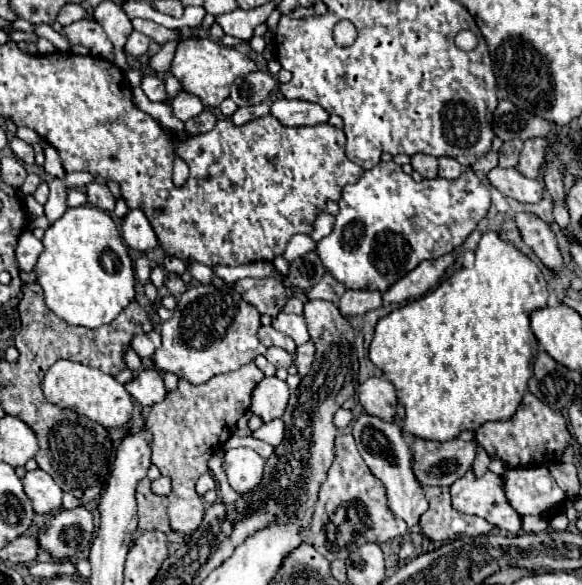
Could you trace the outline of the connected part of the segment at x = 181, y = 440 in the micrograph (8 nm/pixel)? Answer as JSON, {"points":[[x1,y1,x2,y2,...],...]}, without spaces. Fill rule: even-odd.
{"points":[[249,362,235,372,219,374,205,384,191,384,185,378,179,386,165,396,163,402,153,404,145,420,145,426,153,432,153,464,161,470,161,476,171,478,169,494,169,520,171,528,181,534,191,534,203,520,203,498,195,492,195,482,201,474,209,472,209,458,235,434,237,420,247,412,251,404,253,388,265,378,265,374]]}

